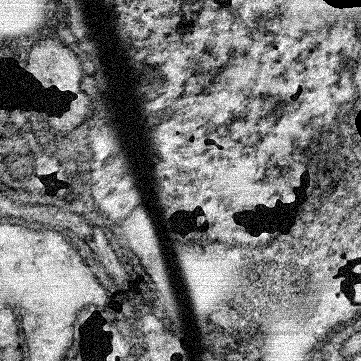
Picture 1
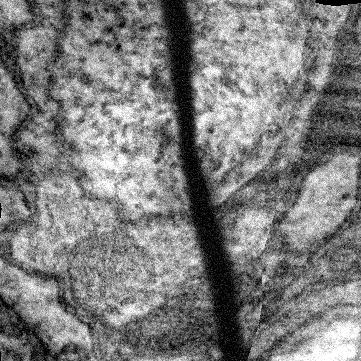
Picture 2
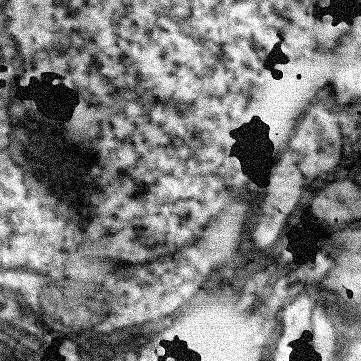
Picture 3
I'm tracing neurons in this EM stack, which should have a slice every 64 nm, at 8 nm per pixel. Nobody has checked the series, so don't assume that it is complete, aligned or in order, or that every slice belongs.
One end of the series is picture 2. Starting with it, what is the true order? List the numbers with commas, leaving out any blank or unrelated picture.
2, 1, 3

